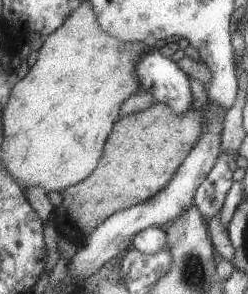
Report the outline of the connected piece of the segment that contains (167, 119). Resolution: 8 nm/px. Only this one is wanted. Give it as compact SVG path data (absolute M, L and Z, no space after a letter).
M155 102L142 111L119 117L92 173L60 192L62 200L54 207L56 215L62 215L64 209L72 227L86 239L112 214L142 203L162 190L199 141L203 127L204 118L196 105L184 111L184 115L176 115L168 104Z

